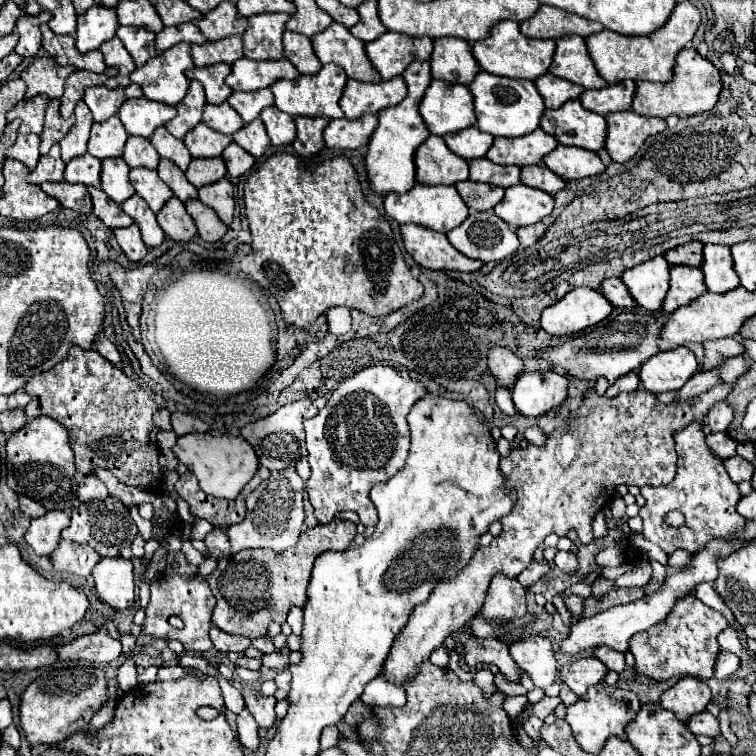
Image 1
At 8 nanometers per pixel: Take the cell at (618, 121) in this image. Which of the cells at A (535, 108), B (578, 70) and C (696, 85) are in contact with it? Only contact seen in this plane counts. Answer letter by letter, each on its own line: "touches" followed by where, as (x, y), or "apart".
A: apart
B: apart
C: touches (646, 116)

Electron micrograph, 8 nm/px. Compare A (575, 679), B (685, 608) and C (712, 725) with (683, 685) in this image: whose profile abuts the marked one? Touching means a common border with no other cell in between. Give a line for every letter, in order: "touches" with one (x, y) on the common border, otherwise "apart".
A: apart
B: touches (692, 676)
C: touches (696, 714)

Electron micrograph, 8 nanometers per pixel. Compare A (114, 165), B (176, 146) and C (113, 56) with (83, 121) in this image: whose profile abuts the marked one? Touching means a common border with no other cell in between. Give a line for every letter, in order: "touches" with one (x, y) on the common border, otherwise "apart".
A: apart
B: apart
C: apart

